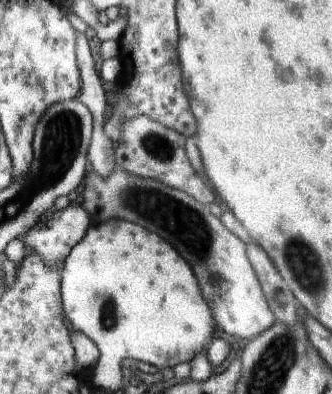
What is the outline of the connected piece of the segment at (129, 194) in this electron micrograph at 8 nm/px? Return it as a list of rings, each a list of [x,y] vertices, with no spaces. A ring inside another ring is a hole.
[[[118,166],[107,177],[87,169],[85,179],[81,206],[91,220],[124,219],[164,238],[194,271],[215,324],[229,334],[230,340],[256,338],[276,321],[248,260],[245,244],[210,213],[209,205],[199,203],[184,191],[126,172]]]

